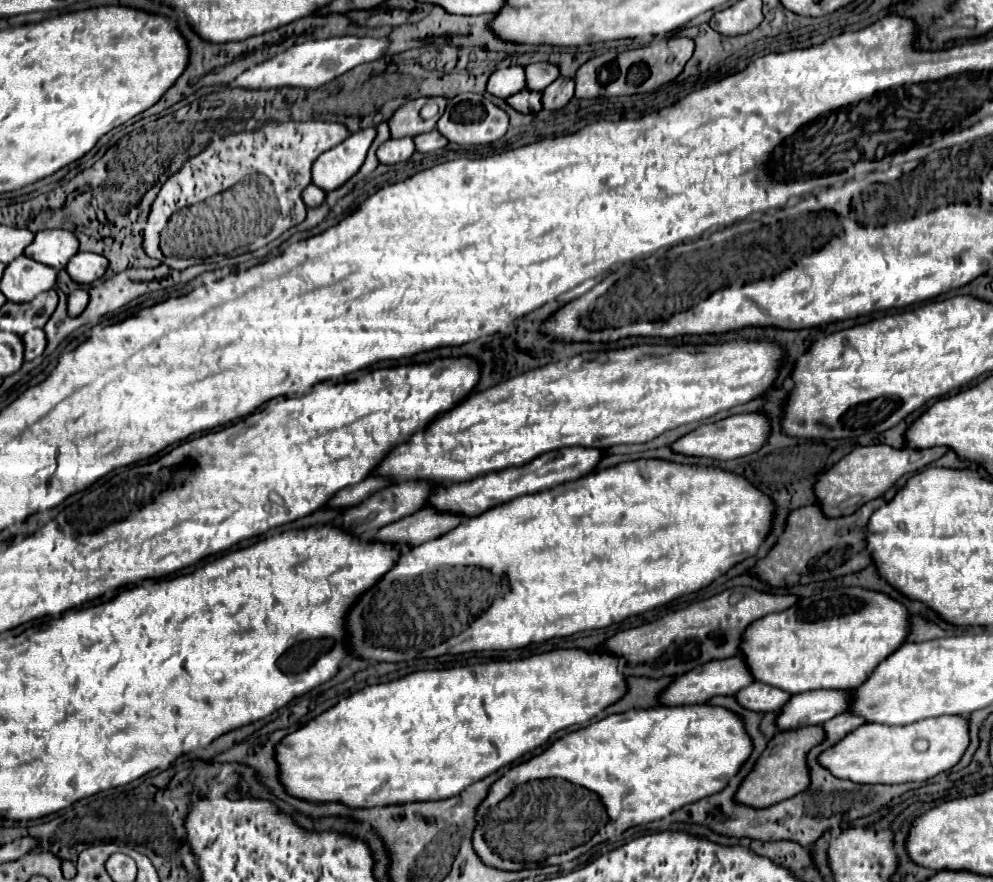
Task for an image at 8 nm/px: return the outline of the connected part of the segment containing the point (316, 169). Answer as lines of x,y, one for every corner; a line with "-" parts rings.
376,127
352,133
334,149
322,153
312,165
312,183
324,191
342,187
362,167
366,153
376,137

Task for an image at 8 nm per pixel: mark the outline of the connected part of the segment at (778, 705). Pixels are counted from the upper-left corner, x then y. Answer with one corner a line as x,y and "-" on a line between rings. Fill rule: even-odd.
758,681
752,683
752,687
746,687
744,691
736,693
736,699
752,711
778,711
790,701
790,697
790,693

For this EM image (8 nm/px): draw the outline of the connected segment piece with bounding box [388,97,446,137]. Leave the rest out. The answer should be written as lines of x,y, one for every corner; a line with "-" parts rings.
445,97
434,98
434,103
439,107
439,113
431,119
422,119
420,117
420,109
424,103
428,103
432,99
416,99
410,103
404,103
390,119
390,133
392,137
414,137
426,131
432,131
435,128
438,119
442,116
444,105
446,105

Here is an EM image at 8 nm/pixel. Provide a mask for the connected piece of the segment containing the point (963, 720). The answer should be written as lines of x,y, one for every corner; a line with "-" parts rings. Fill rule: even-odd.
944,715
912,725
864,723
848,733
838,745
820,755
820,763
840,779
854,783
900,784
926,781
960,763
970,745
970,719
966,715

